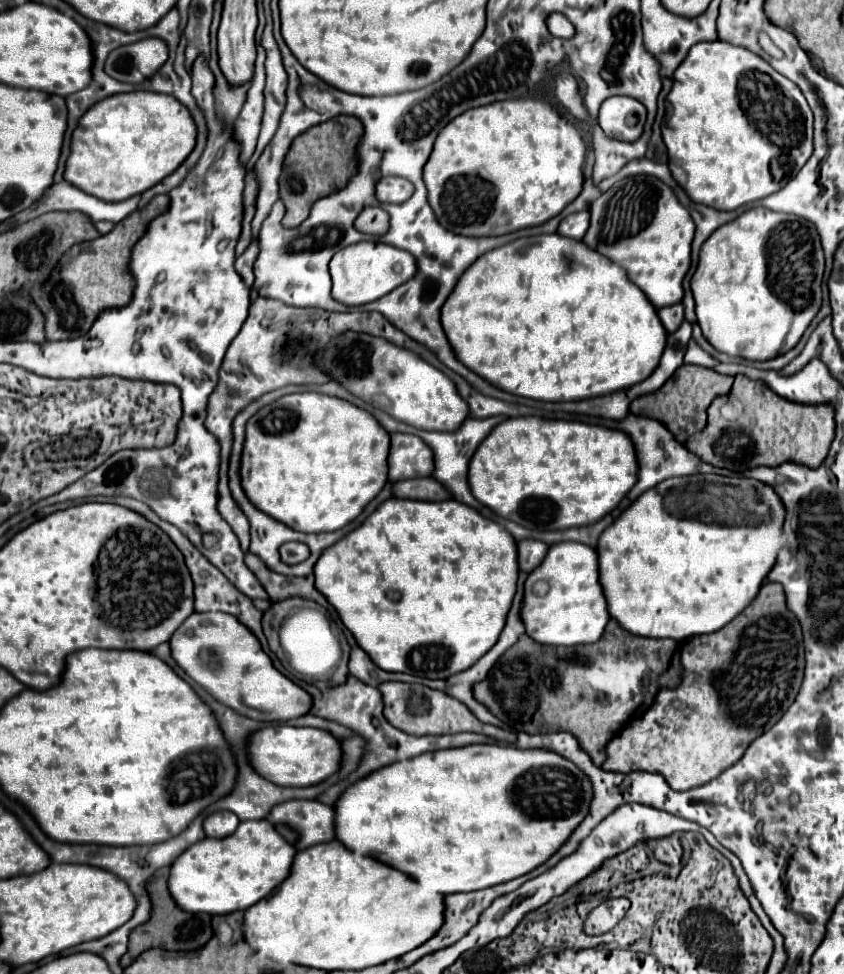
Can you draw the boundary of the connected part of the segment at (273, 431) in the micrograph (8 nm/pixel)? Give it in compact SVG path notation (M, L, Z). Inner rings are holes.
M314 391L292 393L262 407L248 419L240 459L240 481L250 503L276 521L302 533L336 531L356 519L386 485L388 449L388 433L364 409L358 409L344 399Z

